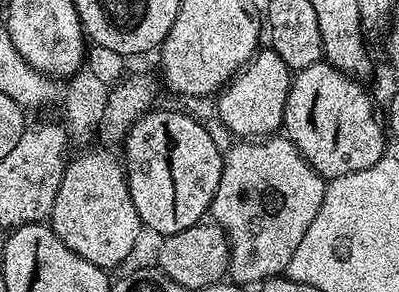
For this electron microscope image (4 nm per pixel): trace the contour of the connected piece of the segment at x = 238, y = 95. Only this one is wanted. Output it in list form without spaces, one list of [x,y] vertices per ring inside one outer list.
[[[263,48],[256,53],[255,57],[219,91],[219,118],[232,130],[239,140],[255,140],[260,136],[271,136],[282,127],[285,116],[285,100],[289,96],[293,71],[277,56],[277,52],[270,48]]]

